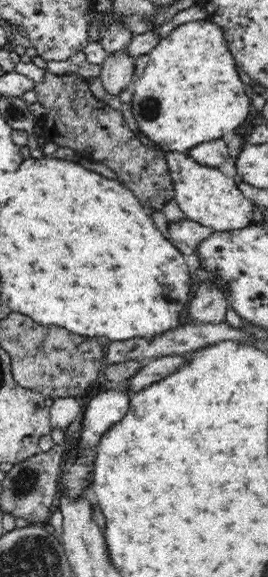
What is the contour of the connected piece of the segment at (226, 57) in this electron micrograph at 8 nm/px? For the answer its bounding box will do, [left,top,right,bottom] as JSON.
[131,19,250,153]

